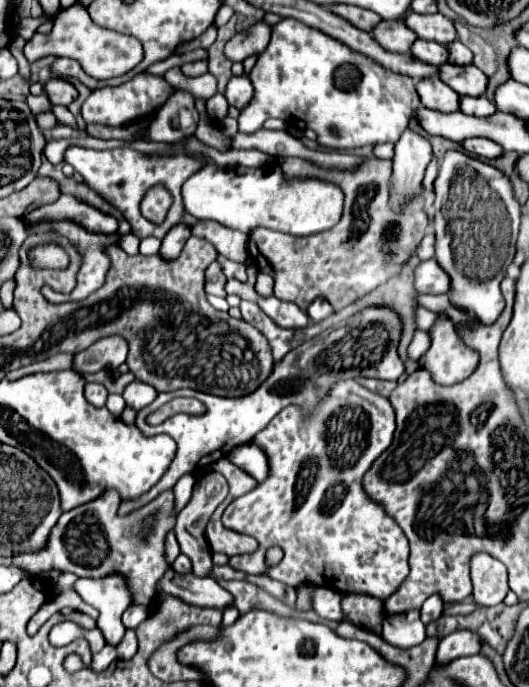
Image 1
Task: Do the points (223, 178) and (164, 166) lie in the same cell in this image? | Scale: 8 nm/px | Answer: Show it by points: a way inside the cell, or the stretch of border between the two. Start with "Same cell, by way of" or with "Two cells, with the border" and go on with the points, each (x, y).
Two cells, with the border (184, 212), (184, 205), (182, 202), (181, 195), (183, 183), (185, 183), (185, 181), (187, 181), (187, 179), (193, 173), (200, 172), (203, 166)

